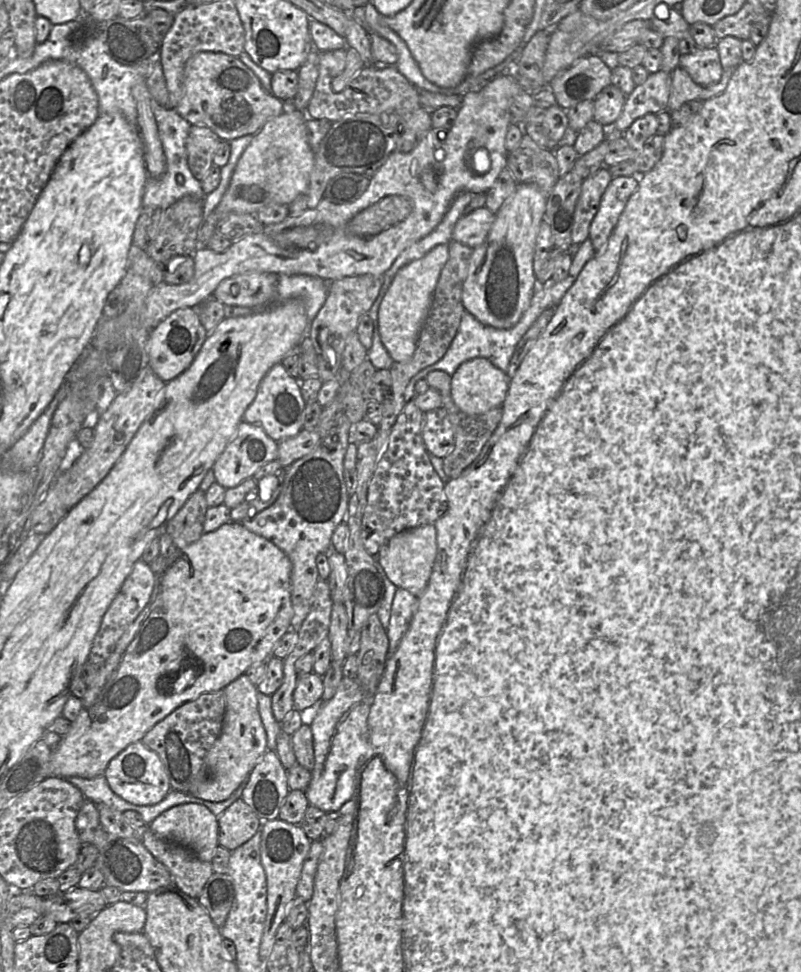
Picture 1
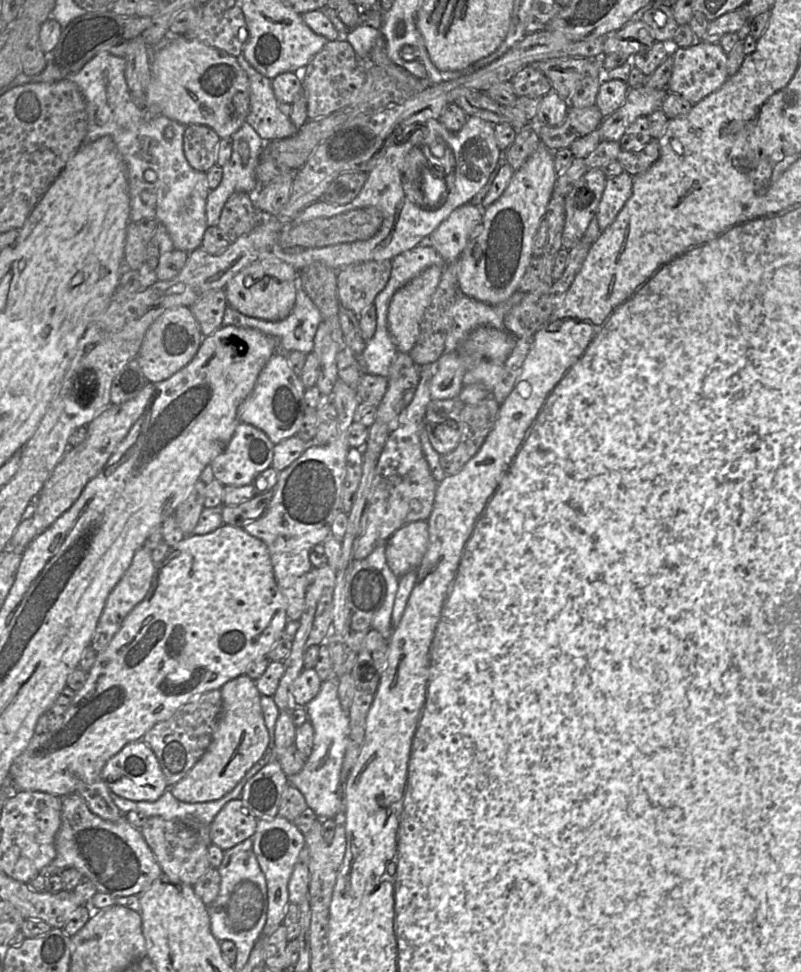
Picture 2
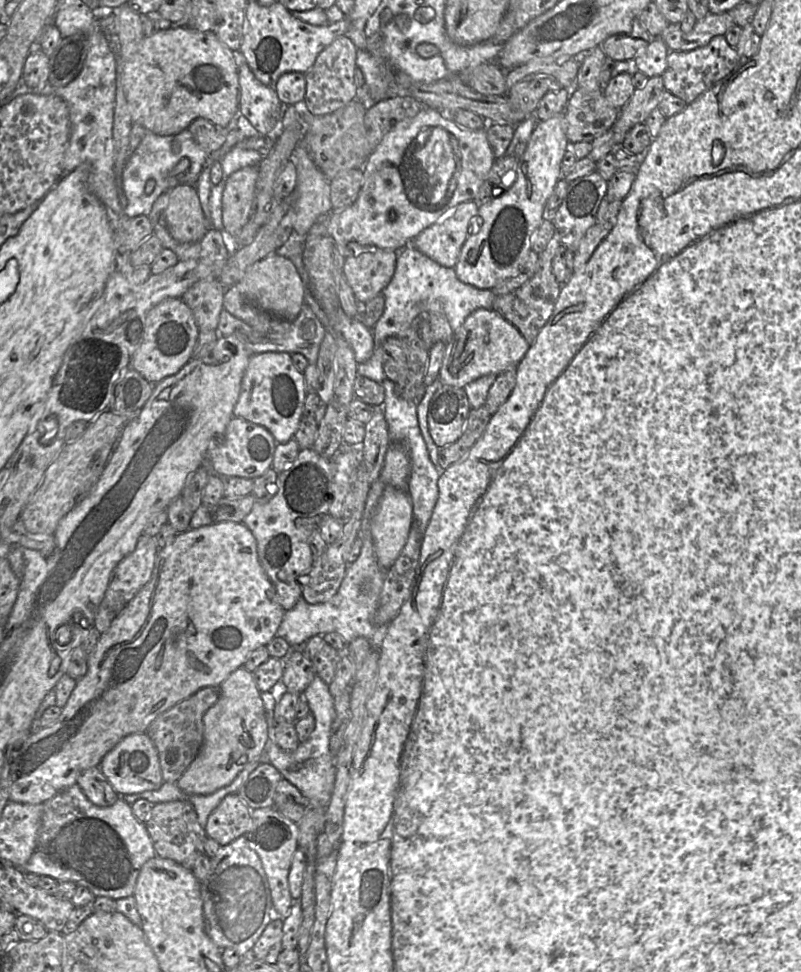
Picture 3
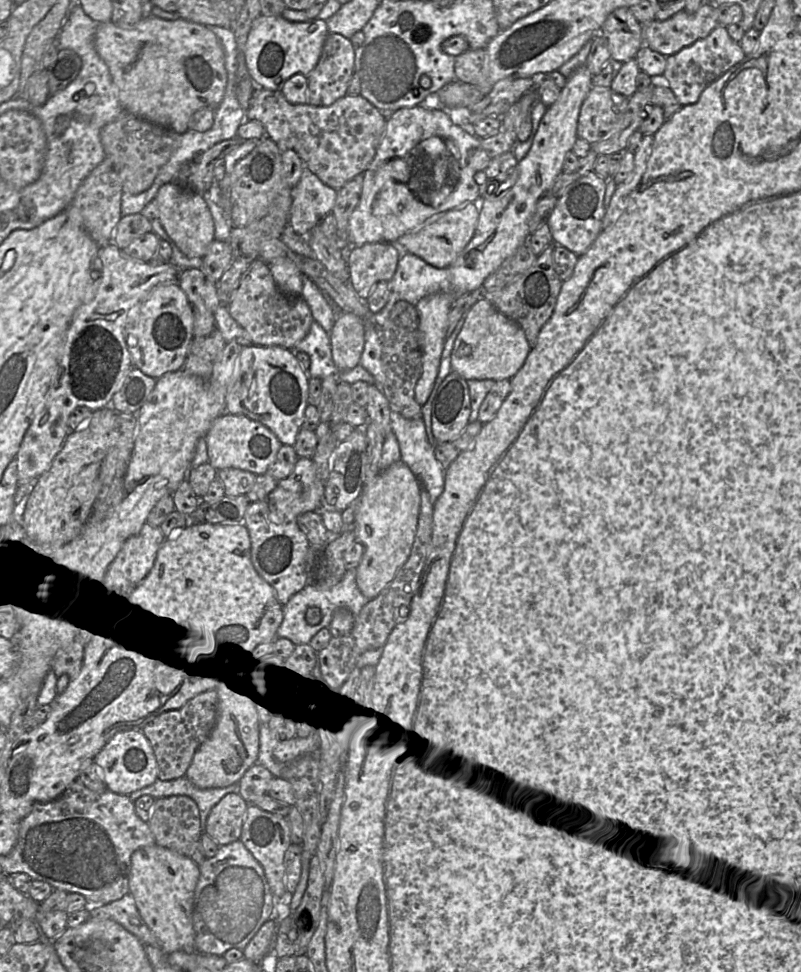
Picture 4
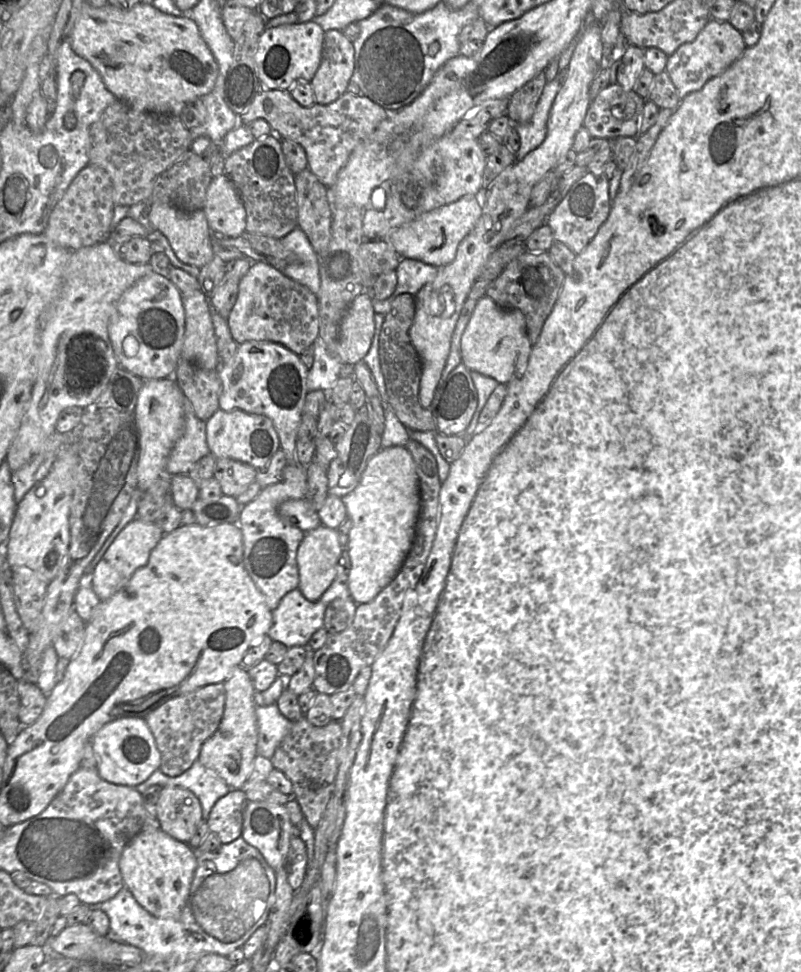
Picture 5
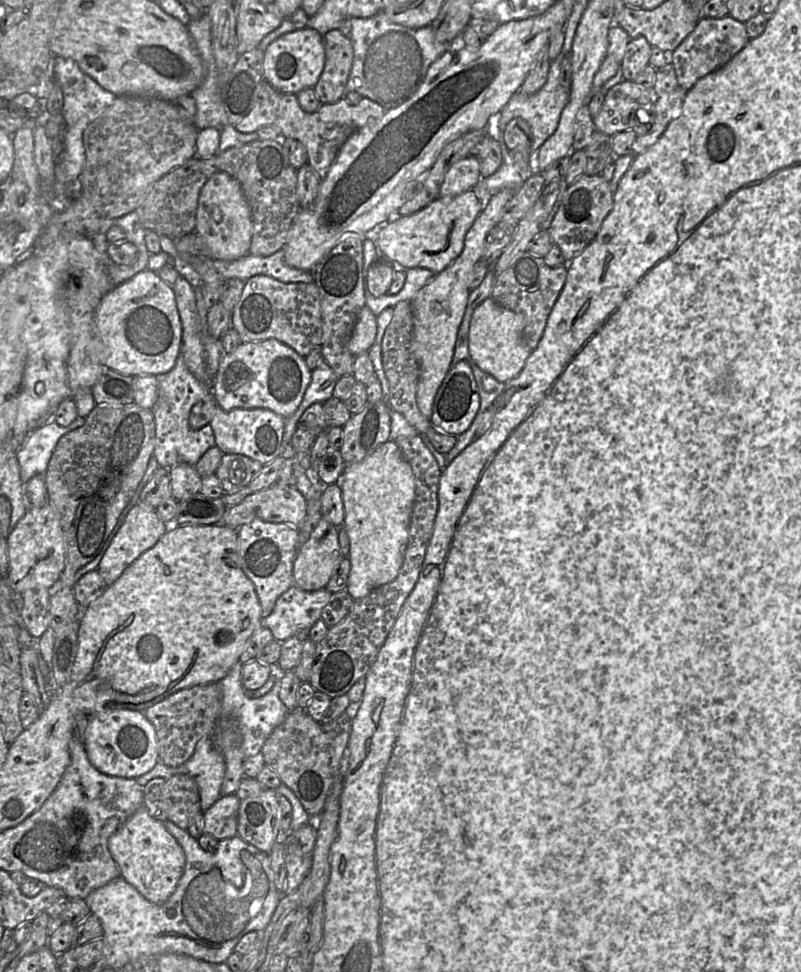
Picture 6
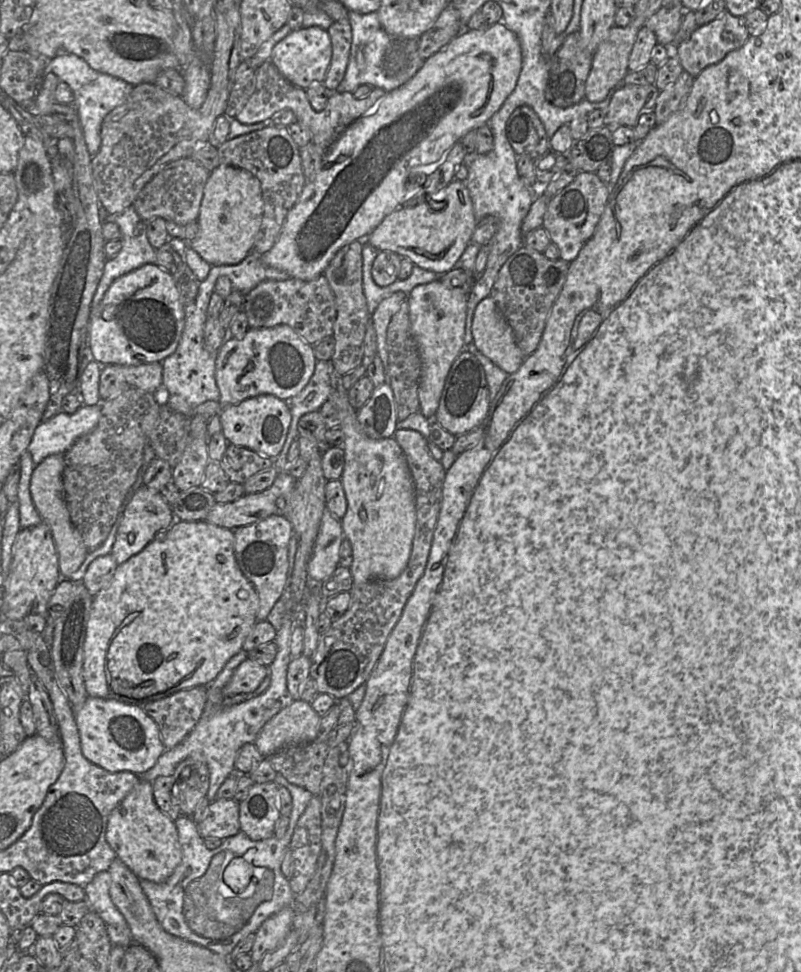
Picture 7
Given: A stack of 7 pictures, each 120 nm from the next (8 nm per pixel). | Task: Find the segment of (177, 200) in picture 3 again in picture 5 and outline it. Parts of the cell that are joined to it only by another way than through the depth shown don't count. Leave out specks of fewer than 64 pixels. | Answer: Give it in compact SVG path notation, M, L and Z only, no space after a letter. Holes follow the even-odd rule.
M151 200L149 219L152 226L167 237L174 253L183 263L201 269L213 259L209 226L203 209L184 212L161 200Z

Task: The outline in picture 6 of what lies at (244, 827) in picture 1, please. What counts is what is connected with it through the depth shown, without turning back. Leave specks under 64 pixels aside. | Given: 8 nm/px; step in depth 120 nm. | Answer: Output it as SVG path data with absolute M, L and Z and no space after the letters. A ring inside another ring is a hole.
M235 794L221 795L204 812L203 833L219 841L236 836L240 801Z

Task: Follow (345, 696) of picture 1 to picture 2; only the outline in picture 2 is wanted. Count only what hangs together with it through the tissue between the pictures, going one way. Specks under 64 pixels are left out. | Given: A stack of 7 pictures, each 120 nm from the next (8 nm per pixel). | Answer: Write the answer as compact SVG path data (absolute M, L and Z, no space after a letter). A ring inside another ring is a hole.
M337 680L323 681L317 696L306 705L308 721L314 728L311 755L302 770L289 776L289 784L304 796L306 803L320 819L335 818L343 812L342 765L350 733L349 715L340 702Z

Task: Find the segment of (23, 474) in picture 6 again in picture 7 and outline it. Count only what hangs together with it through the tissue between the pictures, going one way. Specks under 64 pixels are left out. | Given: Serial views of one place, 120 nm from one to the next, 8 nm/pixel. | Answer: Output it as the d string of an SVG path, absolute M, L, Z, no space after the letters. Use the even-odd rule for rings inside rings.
M100 403L84 405L72 413L62 410L52 418L42 421L34 431L27 451L35 466L46 457L64 454L76 439L91 431L100 418Z

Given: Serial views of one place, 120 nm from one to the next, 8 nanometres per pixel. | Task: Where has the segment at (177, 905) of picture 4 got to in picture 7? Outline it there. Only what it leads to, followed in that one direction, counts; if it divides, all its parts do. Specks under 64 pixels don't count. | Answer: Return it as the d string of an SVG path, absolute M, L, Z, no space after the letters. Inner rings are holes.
M140 779L109 815L105 839L119 858L139 879L166 881L181 861L182 850L173 820L155 804L152 783Z

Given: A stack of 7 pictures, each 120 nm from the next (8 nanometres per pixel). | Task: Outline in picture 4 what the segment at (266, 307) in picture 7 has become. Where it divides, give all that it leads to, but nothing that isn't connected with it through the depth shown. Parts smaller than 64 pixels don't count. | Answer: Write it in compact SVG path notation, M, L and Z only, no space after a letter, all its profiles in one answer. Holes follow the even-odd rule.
M255 259L242 277L226 305L229 315L249 335L252 344L293 349L309 332L314 321L307 302L301 296L290 296L276 285L268 263Z

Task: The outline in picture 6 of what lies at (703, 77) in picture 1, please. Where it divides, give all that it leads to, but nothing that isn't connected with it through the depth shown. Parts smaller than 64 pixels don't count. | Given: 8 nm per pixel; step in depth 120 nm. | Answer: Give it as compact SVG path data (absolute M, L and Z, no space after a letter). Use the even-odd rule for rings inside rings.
M730 15L722 18L702 18L695 29L669 54L673 64L678 86L689 91L701 78L722 68L736 56L749 42L745 23Z

